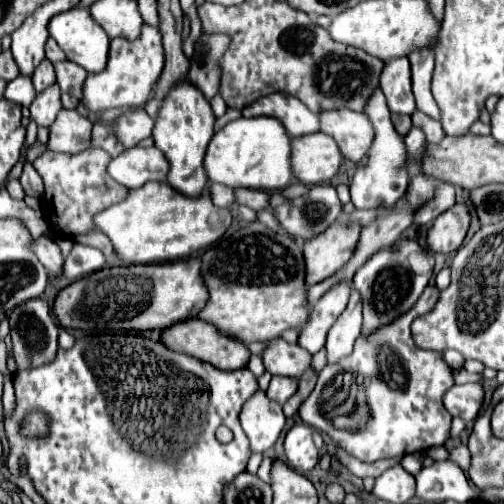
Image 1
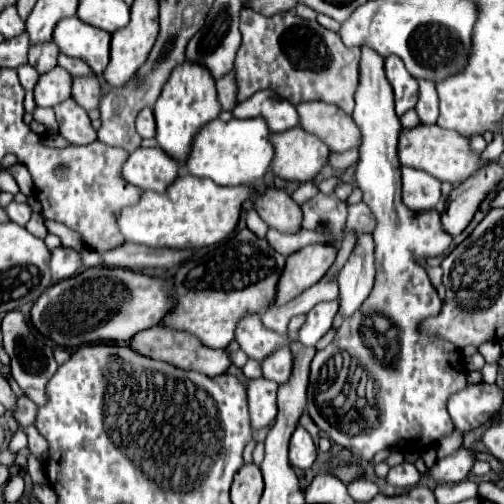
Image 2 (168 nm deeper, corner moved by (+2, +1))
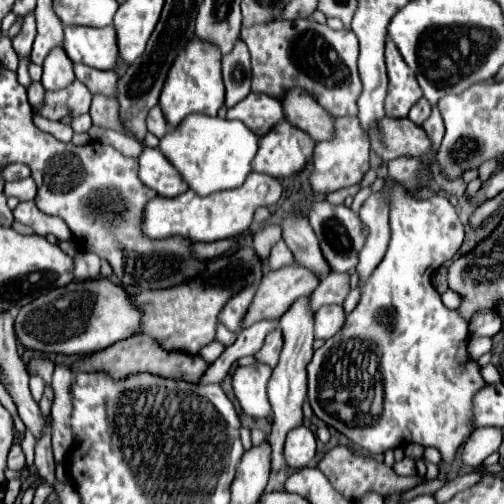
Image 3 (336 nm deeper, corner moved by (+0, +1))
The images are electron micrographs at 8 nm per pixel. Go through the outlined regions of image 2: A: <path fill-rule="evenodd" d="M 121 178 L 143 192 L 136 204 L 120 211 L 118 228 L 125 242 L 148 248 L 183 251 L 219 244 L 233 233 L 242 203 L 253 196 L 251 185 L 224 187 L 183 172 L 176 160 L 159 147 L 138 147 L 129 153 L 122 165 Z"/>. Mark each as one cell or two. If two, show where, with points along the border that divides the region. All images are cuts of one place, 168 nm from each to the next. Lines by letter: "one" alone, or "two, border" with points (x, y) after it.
A: two, border (182, 171), (162, 192), (150, 189), (143, 191)

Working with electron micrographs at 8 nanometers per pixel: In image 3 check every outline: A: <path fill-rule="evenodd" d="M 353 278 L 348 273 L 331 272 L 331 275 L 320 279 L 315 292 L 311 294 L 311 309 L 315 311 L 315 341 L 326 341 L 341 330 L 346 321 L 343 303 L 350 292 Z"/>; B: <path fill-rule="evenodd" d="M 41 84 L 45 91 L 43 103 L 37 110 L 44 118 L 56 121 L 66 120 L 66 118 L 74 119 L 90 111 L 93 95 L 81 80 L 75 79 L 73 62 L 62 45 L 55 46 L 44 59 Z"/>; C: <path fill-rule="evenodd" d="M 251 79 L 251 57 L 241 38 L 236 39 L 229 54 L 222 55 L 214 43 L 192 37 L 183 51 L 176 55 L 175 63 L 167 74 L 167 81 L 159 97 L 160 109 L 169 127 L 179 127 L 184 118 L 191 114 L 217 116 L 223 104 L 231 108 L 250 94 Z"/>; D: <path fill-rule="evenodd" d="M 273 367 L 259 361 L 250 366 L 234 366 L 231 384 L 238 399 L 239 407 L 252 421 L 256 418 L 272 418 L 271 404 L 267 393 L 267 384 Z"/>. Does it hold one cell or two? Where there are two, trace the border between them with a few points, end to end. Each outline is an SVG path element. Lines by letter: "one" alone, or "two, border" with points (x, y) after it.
A: two, border (342, 305), (335, 303), (323, 304), (315, 311)
B: two, border (74, 78), (66, 86), (60, 87), (57, 90), (45, 90)
C: two, border (223, 55), (220, 60), (220, 70), (224, 86), (225, 103)
D: one

